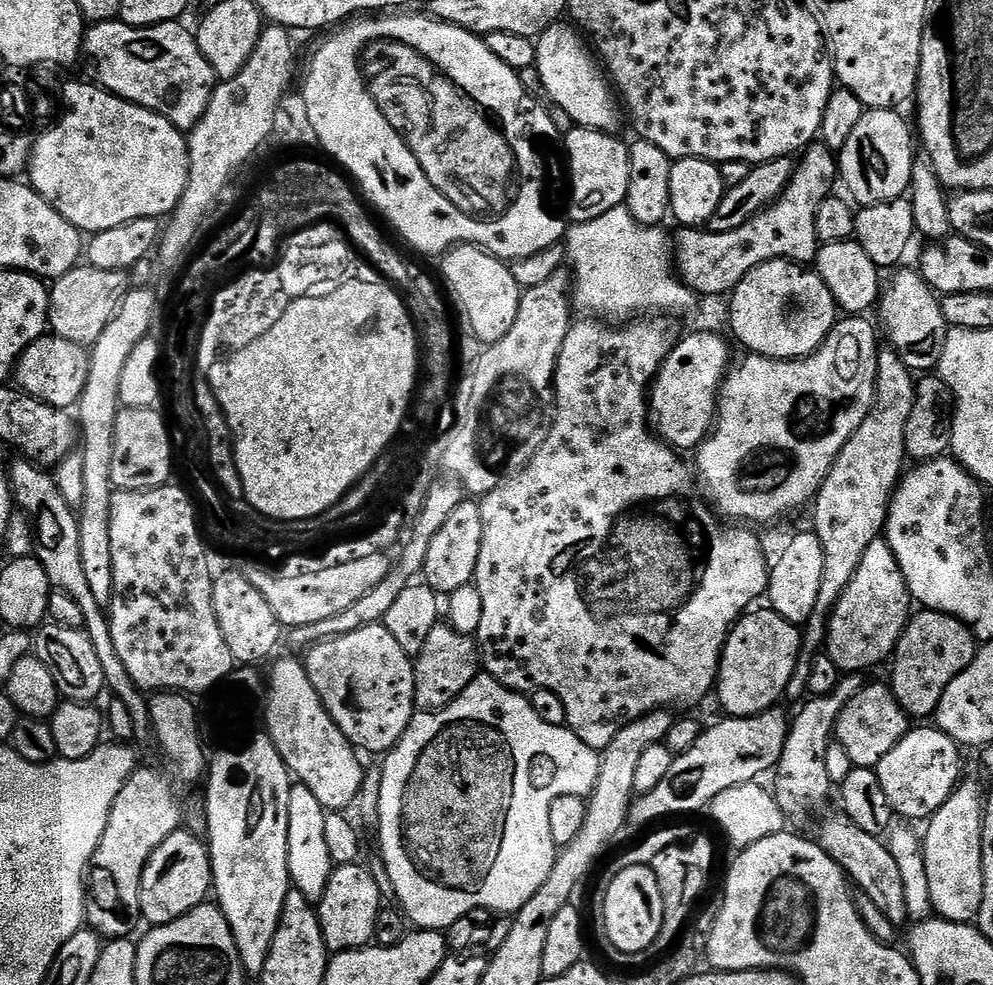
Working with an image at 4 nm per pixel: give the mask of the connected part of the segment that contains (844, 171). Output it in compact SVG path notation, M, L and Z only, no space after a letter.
M890 108L867 109L862 122L854 126L854 134L850 134L846 146L838 153L839 179L842 184L844 180L848 187L847 195L857 205L885 204L888 200L901 199L909 191L914 163L914 128L898 113L899 111Z

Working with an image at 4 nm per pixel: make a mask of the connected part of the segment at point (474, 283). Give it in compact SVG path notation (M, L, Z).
M457 244L455 248L443 253L441 260L444 260L440 264L440 272L444 275L443 287L450 297L451 307L458 316L460 311L465 326L484 346L506 338L510 326L514 326L514 318L518 318L522 291L518 282L514 282L511 267L473 244Z

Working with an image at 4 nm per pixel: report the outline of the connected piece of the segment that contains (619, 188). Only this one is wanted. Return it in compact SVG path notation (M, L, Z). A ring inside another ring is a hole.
M579 126L572 127L563 137L564 148L568 151L568 172L572 175L572 201L566 216L572 224L590 222L590 218L598 218L598 214L623 205L626 186L630 184L630 158L628 144L620 138L610 132Z

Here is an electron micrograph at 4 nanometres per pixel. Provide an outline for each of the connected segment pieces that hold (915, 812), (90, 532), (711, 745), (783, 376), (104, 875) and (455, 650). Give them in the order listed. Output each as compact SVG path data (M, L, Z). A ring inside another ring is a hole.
M929 726L909 730L898 746L894 746L894 750L890 750L890 754L886 754L875 768L893 813L897 817L905 816L904 820L908 822L924 822L931 818L962 779L960 752L961 745L956 744L954 738L950 738L941 728Z
M148 286L133 287L106 330L102 330L102 338L91 345L88 357L90 374L78 405L78 436L82 441L84 457L84 495L78 510L78 542L82 545L82 566L90 590L98 606L105 609L112 603L114 590L114 557L110 550L110 498L114 489L110 478L110 454L113 450L116 414L121 407L118 386L122 386L122 369L126 367L134 346L138 346L138 342L142 342L142 338L153 331L152 315L156 312L156 296L151 290Z
M777 706L753 716L723 718L709 732L708 729L701 731L694 746L673 759L666 778L662 778L654 790L643 793L640 801L635 801L635 815L637 812L641 822L648 824L659 816L707 809L712 800L722 794L722 790L759 781L763 772L771 773L782 758L790 727L789 713L784 713L782 709Z
M852 314L837 319L824 345L801 360L772 360L768 356L748 354L745 360L737 364L735 361L729 367L720 385L718 419L708 439L694 452L694 472L702 495L721 517L729 516L724 518L757 526L780 520L803 504L811 505L815 501L842 446L850 442L854 430L862 426L872 408L880 357L876 348L878 328L873 324L863 315Z
M137 767L132 776L124 783L118 798L114 798L114 806L110 810L110 818L106 822L106 830L98 842L98 850L94 850L90 871L86 876L86 903L84 915L87 927L97 932L102 938L118 940L131 937L132 931L142 924L140 914L140 895L142 894L142 874L158 846L170 838L181 827L180 796L172 785L172 780L160 768Z
M437 623L426 638L420 655L415 657L416 669L416 706L420 710L439 710L446 707L451 700L457 700L478 675L478 649L472 636L456 632L447 623Z

